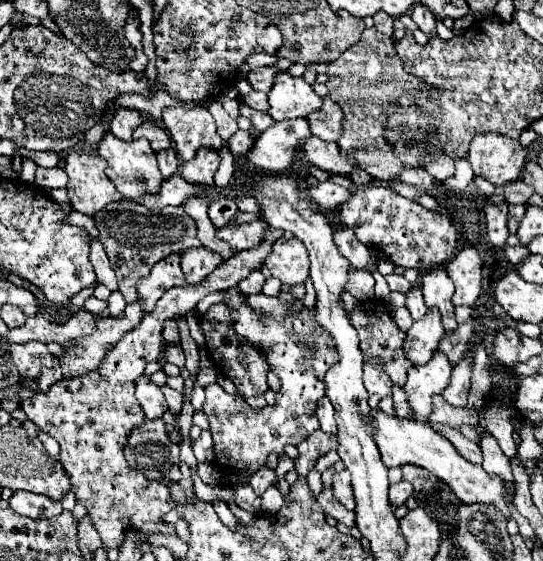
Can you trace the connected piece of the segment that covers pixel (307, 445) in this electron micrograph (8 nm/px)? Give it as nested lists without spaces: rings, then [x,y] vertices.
[[[314,431],[308,439],[304,439],[300,445],[296,445],[298,449],[298,459],[294,459],[296,463],[296,471],[298,475],[306,475],[310,469],[314,469],[318,457],[326,455],[330,449],[338,447],[338,439],[332,435],[326,435],[324,431]]]

